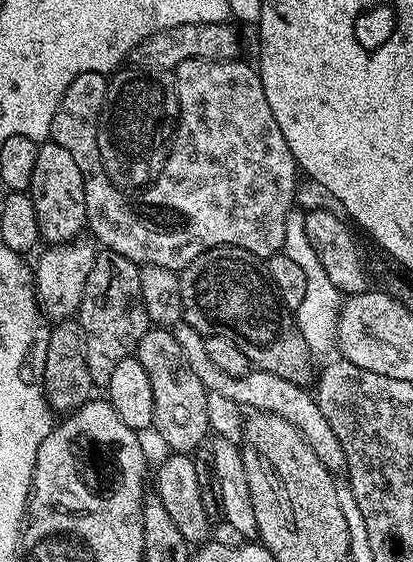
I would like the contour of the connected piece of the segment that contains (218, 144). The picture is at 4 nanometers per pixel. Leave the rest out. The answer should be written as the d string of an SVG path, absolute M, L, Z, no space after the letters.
M188 59L183 61L175 69L175 86L177 88L177 126L171 136L171 142L167 147L165 164L161 172L155 176L153 182L133 190L125 190L116 187L107 177L103 169L103 161L99 157L99 145L97 144L97 122L101 116L101 106L107 93L109 79L99 73L79 73L71 85L67 85L67 93L59 101L55 109L55 117L51 121L49 134L52 142L63 145L67 153L71 153L71 158L83 173L83 193L85 194L85 222L88 234L93 234L92 238L107 251L114 251L123 257L127 257L138 265L148 265L151 267L162 267L180 272L195 257L199 257L204 251L210 251L216 247L238 247L247 253L256 255L258 259L265 261L269 256L276 255L283 248L283 237L287 233L287 217L290 211L294 210L297 197L297 184L299 182L299 168L293 160L291 149L287 149L287 141L283 141L283 129L279 129L279 121L275 121L275 113L271 113L271 105L267 105L267 93L263 89L258 68L242 61L218 61L216 59Z

